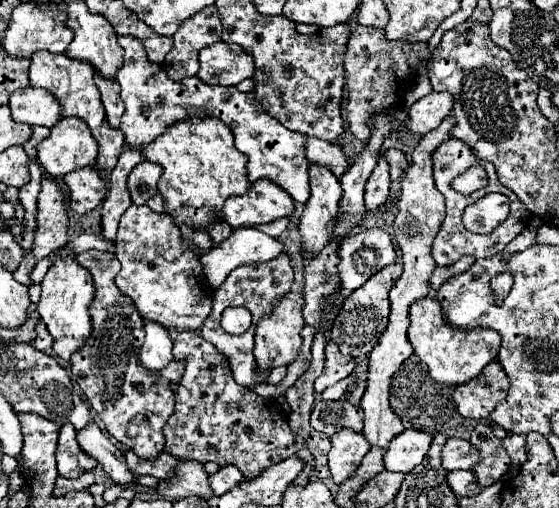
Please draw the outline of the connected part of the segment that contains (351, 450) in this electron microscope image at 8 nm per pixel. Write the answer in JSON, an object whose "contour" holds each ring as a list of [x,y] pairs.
{"contour":[[[351,429],[337,431],[331,437],[331,451],[327,453],[333,481],[341,485],[349,477],[353,477],[367,451],[369,451],[369,443],[361,433],[355,433]]]}

